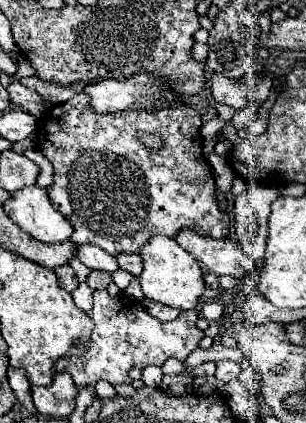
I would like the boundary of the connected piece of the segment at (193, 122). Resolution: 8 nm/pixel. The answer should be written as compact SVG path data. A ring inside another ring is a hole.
M77 93L73 99L43 111L47 117L39 119L35 131L37 149L55 167L55 183L47 187L49 199L59 213L63 211L63 217L71 219L73 243L93 243L117 257L119 253L137 253L157 233L175 237L183 227L215 239L229 235L229 215L219 209L215 197L213 173L203 157L203 137L199 131L203 121L195 109L177 101L169 107L131 109L131 113L99 115L91 111L89 97L85 93ZM145 131L161 139L161 149L147 149L139 141L139 135Z

